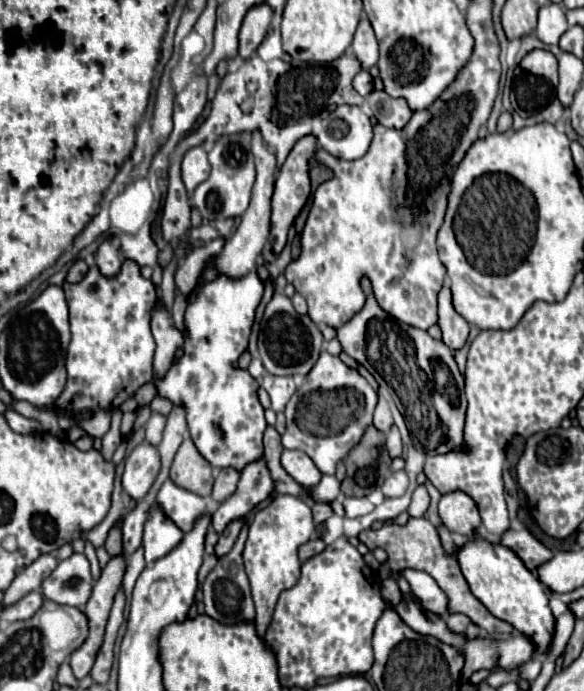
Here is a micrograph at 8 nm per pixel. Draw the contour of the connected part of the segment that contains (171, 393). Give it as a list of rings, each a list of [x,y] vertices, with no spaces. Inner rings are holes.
[[[251,272],[241,280],[219,276],[217,280],[199,286],[195,294],[191,296],[187,312],[185,312],[185,326],[189,330],[189,336],[185,338],[183,356],[171,364],[163,380],[155,380],[161,396],[169,398],[173,404],[185,406],[191,440],[197,446],[199,454],[213,468],[233,468],[241,472],[247,464],[263,456],[263,432],[267,428],[267,422],[265,422],[263,406],[257,398],[259,382],[253,376],[249,376],[249,372],[239,370],[235,366],[237,358],[247,348],[255,310],[261,298],[263,298],[263,282],[259,280],[257,272]]]

